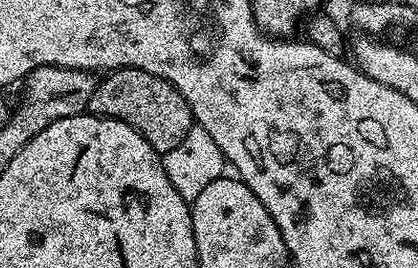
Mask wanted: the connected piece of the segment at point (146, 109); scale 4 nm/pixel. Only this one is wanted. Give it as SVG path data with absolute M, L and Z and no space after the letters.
M119 68L102 75L89 99L88 111L95 116L127 122L127 126L143 134L153 149L162 154L179 146L195 125L191 106L187 106L173 83L138 68Z

